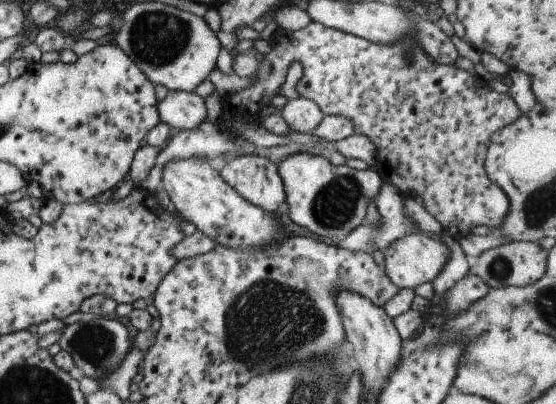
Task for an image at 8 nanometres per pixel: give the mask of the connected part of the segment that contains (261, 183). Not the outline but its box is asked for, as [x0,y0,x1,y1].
[219,155,286,214]

